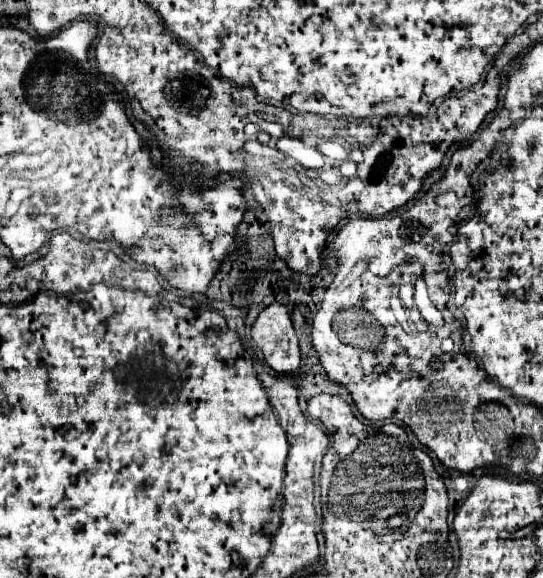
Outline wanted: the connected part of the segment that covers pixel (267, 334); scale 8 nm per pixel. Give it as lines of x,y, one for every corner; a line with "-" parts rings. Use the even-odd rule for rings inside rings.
272,303
265,307
251,327
251,337
277,373
293,371
299,365
299,341
285,305

